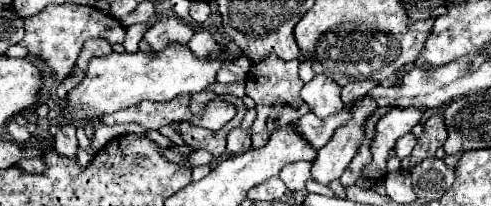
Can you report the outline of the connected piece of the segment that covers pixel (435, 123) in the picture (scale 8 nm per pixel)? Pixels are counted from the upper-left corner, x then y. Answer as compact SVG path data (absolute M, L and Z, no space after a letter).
M432 115L432 117L428 117L426 123L424 123L424 133L422 133L422 137L418 139L412 155L406 159L408 165L414 167L414 165L418 165L420 161L424 161L426 157L434 157L436 149L444 145L446 137L448 137L448 131L446 131L446 125L444 125L442 115Z

